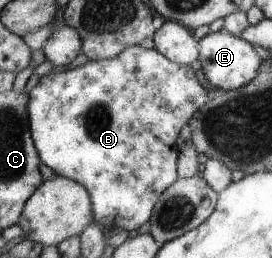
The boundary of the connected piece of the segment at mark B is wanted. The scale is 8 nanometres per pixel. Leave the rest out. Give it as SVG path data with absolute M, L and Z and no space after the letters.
M139 45L129 46L124 52L110 59L89 60L86 64L60 73L46 74L42 76L40 85L30 92L30 119L33 126L33 138L43 162L51 167L58 175L82 182L94 197L94 213L96 222L101 227L110 229L122 229L130 233L138 229L142 223L149 221L153 216L154 205L162 196L166 188L169 188L179 177L176 175L176 161L178 161L178 147L176 137L184 123L193 119L198 109L202 109L210 101L210 91L199 73L196 73L191 66L182 65L170 61L165 54L161 54L155 47L146 49Z

